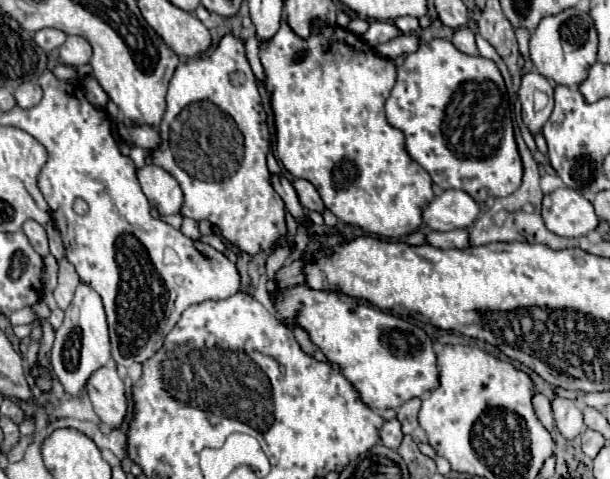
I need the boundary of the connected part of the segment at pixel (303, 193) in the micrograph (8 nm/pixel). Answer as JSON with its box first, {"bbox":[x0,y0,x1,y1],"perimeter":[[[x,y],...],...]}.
{"bbox":[294,179,324,213],"perimeter":[[[294,179],[294,189],[298,193],[298,199],[300,199],[302,207],[306,207],[310,211],[320,211],[322,213],[324,203],[322,203],[316,187],[310,181],[306,181],[306,179]]]}

